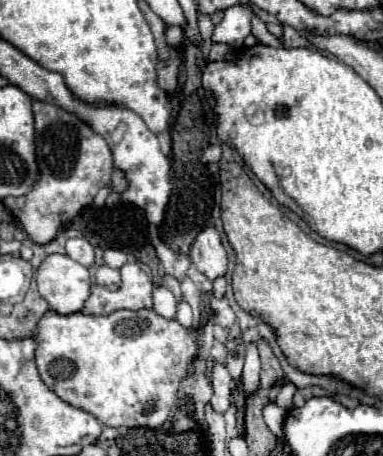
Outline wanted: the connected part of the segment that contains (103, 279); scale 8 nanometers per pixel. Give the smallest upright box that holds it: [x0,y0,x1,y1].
[94,267,120,289]

